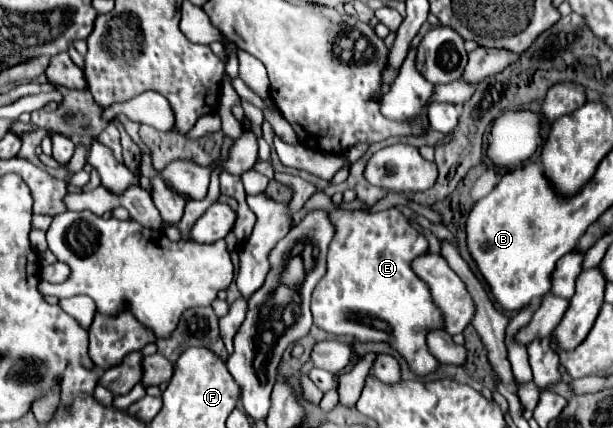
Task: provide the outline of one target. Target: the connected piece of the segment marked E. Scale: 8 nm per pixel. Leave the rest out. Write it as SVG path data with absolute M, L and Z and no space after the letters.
M337 208L329 212L329 220L335 228L335 236L329 244L331 250L327 254L327 274L313 290L313 324L331 334L355 336L355 340L359 342L389 344L407 360L407 366L415 376L427 376L435 372L439 368L439 362L427 348L427 334L431 330L443 330L445 318L431 298L429 286L411 268L411 262L415 258L429 254L427 238L421 232L417 232L411 226L409 218L405 218L397 208L381 212L369 212L367 208Z

